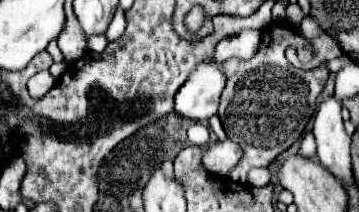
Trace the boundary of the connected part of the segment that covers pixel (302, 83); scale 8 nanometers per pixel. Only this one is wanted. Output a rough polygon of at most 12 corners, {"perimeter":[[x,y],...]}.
{"perimeter":[[286,18],[224,64],[218,116],[246,182],[302,136],[328,64],[286,60]]}

